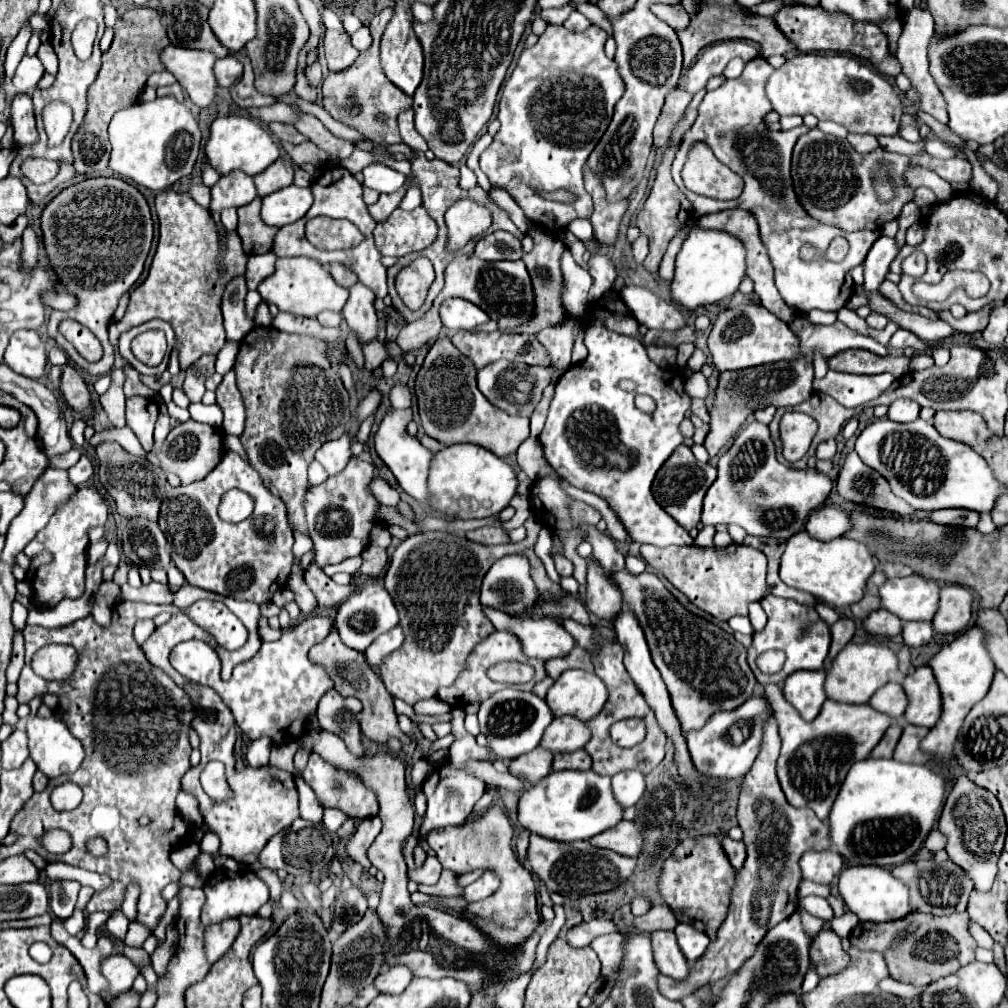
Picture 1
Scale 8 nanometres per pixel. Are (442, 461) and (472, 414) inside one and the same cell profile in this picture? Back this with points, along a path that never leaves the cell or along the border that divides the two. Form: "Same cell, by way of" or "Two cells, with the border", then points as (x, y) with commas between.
Two cells, with the border (446, 447), (452, 446), (453, 444), (471, 443), (483, 446), (483, 448), (491, 450), (491, 452), (499, 456), (499, 458), (506, 459)

